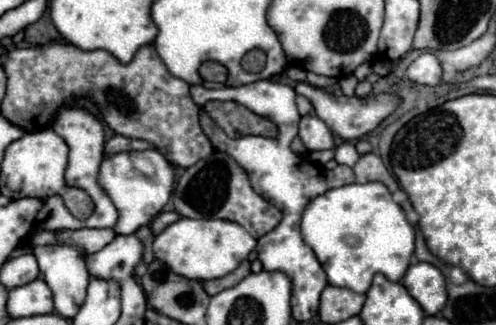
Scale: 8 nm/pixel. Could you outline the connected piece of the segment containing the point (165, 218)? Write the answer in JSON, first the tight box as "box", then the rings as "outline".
{"box":[150,211,182,235],"outline":[[[162,211],[154,221],[152,221],[152,225],[150,225],[150,229],[152,229],[152,235],[160,235],[170,223],[174,223],[174,221],[178,221],[182,215],[180,213],[176,213],[176,211]]]}

